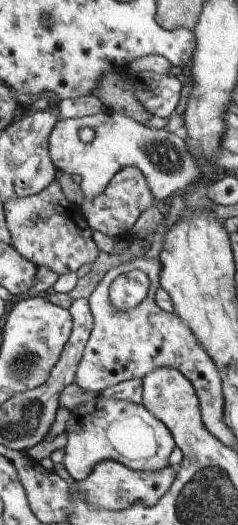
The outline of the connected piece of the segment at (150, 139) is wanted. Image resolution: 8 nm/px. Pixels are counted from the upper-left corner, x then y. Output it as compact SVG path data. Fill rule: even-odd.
M106 112L77 119L60 119L54 124L48 141L54 166L69 175L82 177L80 185L85 200L101 195L112 177L124 167L136 167L142 172L158 200L167 198L176 190L186 190L201 176L195 157L187 150L181 133L171 133L168 128L151 129L123 114ZM86 126L95 132L91 143L83 143L78 137L80 129Z

